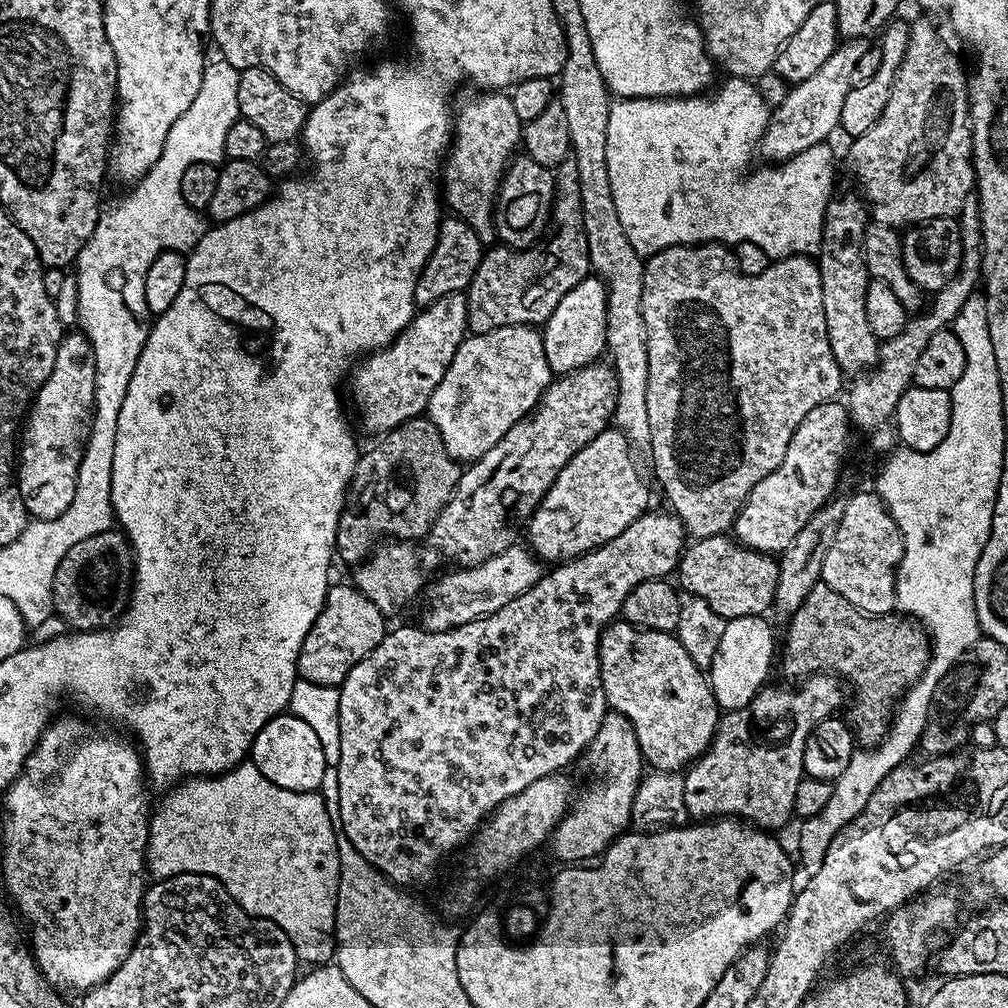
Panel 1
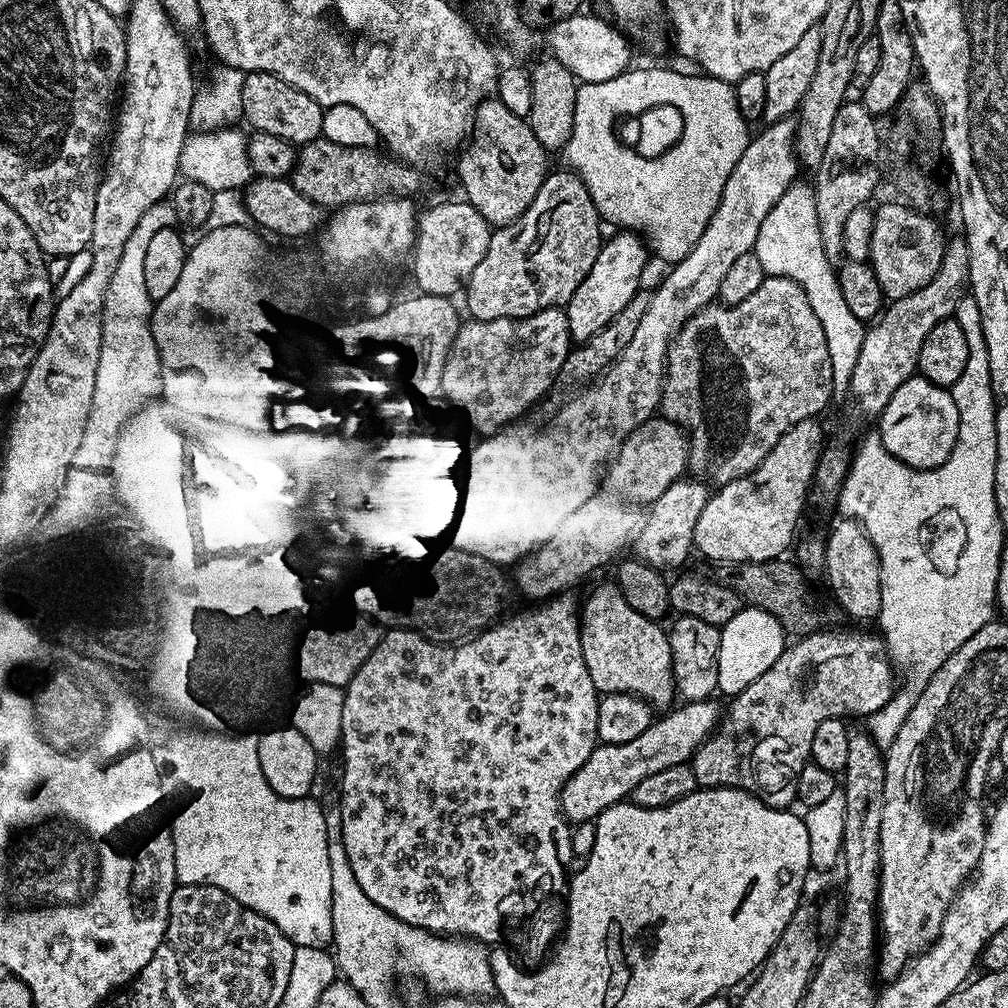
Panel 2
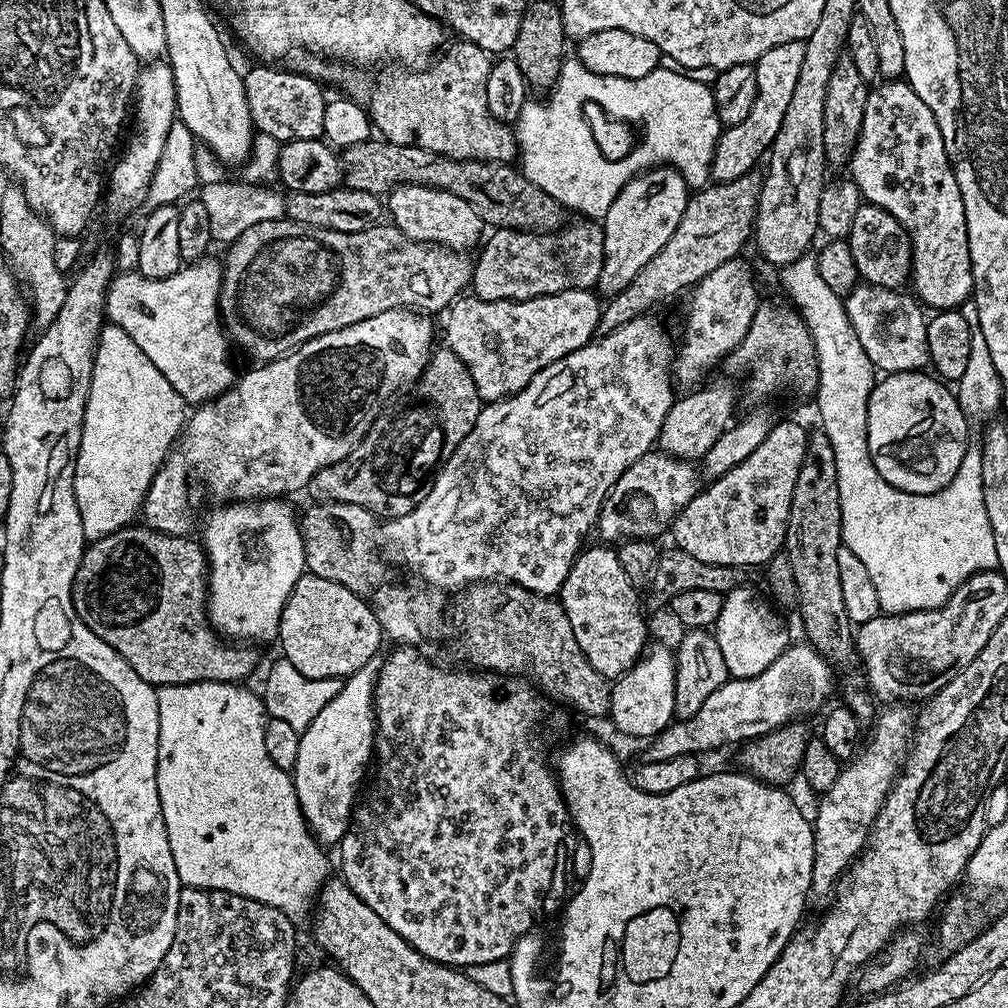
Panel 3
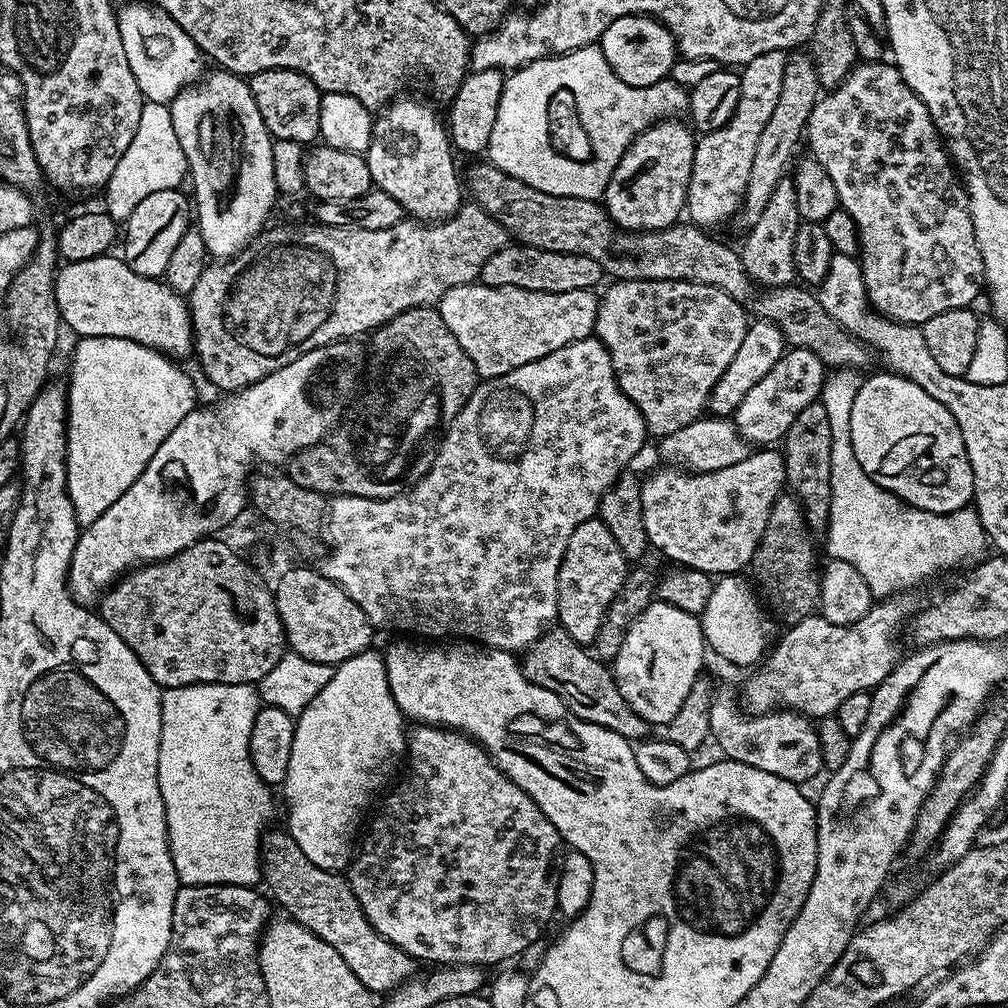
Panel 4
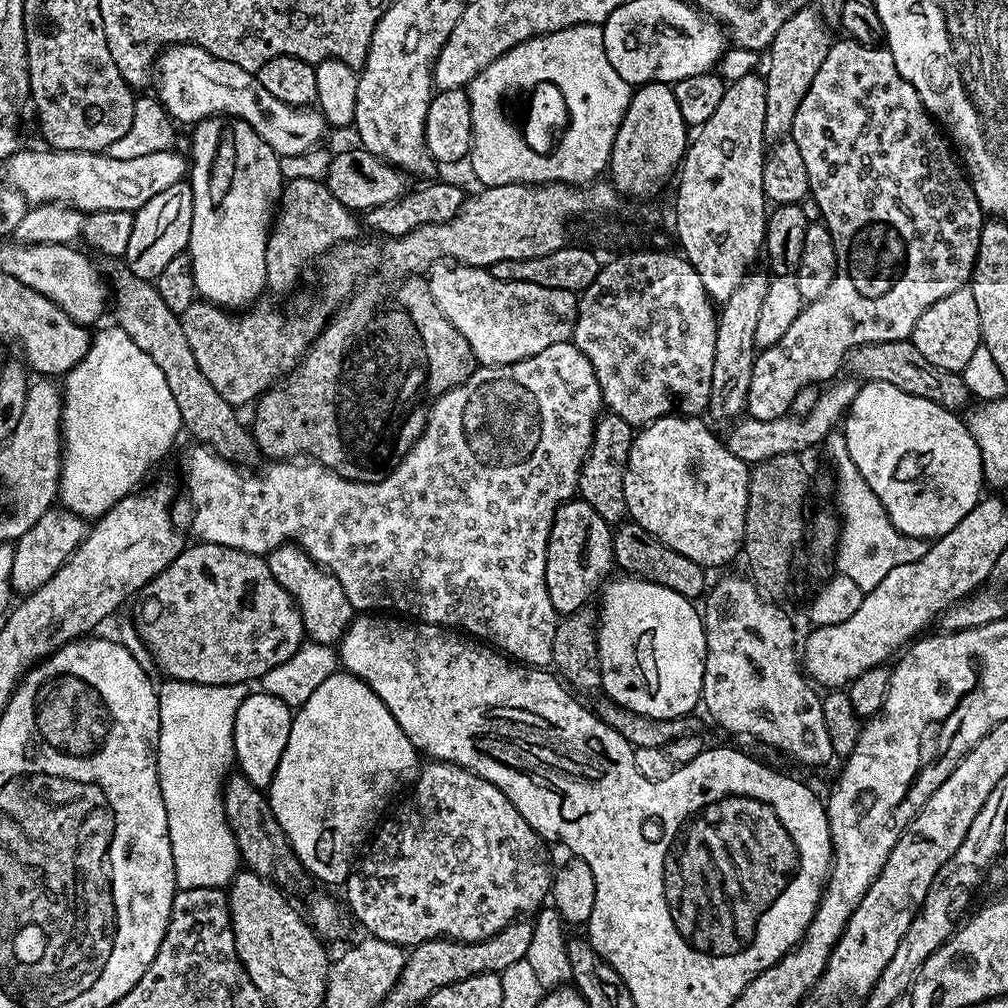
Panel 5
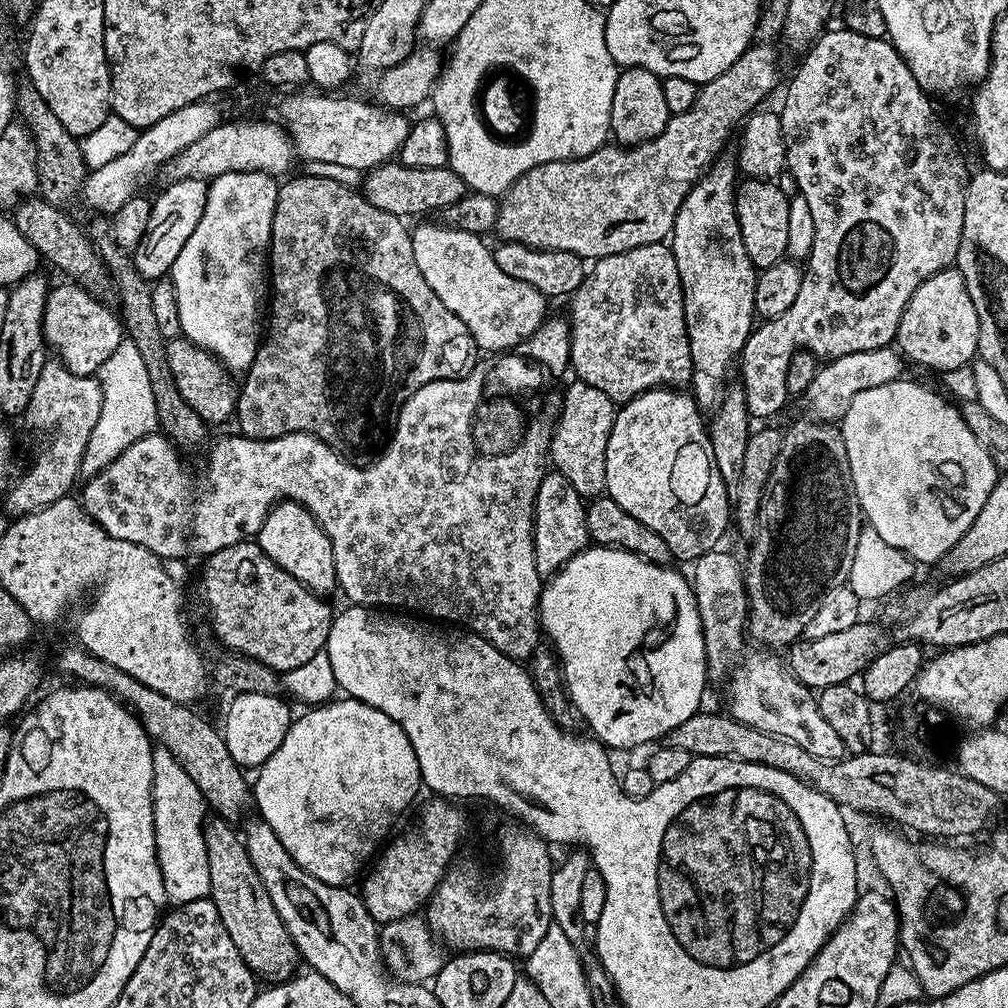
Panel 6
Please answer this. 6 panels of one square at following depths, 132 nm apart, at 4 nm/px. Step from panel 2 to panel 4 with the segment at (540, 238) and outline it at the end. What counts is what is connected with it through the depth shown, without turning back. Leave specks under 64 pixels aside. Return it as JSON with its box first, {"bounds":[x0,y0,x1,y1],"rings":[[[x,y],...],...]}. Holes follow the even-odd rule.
{"bounds":[478,242,605,292],"rings":[[[512,242],[507,248],[498,250],[484,263],[478,280],[479,283],[490,286],[514,286],[539,292],[565,292],[566,290],[595,289],[596,283],[600,279],[605,279],[605,276],[598,262],[594,262],[594,258],[586,258],[582,254],[543,252],[519,242]]]}

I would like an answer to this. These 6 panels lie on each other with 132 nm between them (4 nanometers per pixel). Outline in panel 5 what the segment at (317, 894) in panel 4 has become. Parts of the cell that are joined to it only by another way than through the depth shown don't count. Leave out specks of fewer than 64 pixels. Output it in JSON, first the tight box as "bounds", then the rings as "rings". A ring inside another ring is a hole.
{"bounds":[224,774,300,886],"rings":[[[239,774],[229,775],[224,781],[224,809],[245,869],[281,886],[288,886],[291,880],[299,878],[300,859],[294,854],[278,818],[274,818],[265,789],[254,786],[254,782]]]}

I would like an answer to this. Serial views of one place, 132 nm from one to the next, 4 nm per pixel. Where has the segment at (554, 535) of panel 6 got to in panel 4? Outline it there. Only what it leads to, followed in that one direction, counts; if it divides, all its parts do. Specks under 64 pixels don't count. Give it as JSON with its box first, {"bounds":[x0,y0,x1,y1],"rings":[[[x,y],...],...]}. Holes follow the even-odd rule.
{"bounds":[556,518,630,646],"rings":[[[598,518],[582,522],[570,542],[566,542],[564,557],[560,559],[560,569],[556,579],[556,615],[559,627],[570,634],[580,644],[592,646],[604,621],[610,602],[624,584],[624,578],[630,571],[629,561],[625,560],[618,542],[614,542],[610,530]]]}

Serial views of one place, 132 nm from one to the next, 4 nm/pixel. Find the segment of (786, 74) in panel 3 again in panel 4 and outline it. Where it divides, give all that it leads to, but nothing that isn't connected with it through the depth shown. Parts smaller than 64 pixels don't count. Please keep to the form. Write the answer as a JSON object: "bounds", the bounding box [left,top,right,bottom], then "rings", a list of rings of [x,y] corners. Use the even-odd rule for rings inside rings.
{"bounds":[686,50,788,230],"rings":[[[770,50],[743,65],[739,73],[741,93],[733,116],[720,129],[703,133],[697,139],[686,205],[686,216],[691,223],[712,230],[715,224],[724,224],[727,220],[729,223],[739,212],[750,178],[750,165],[754,163],[754,150],[758,150],[758,138],[770,114],[774,114],[788,58],[787,51]]]}

